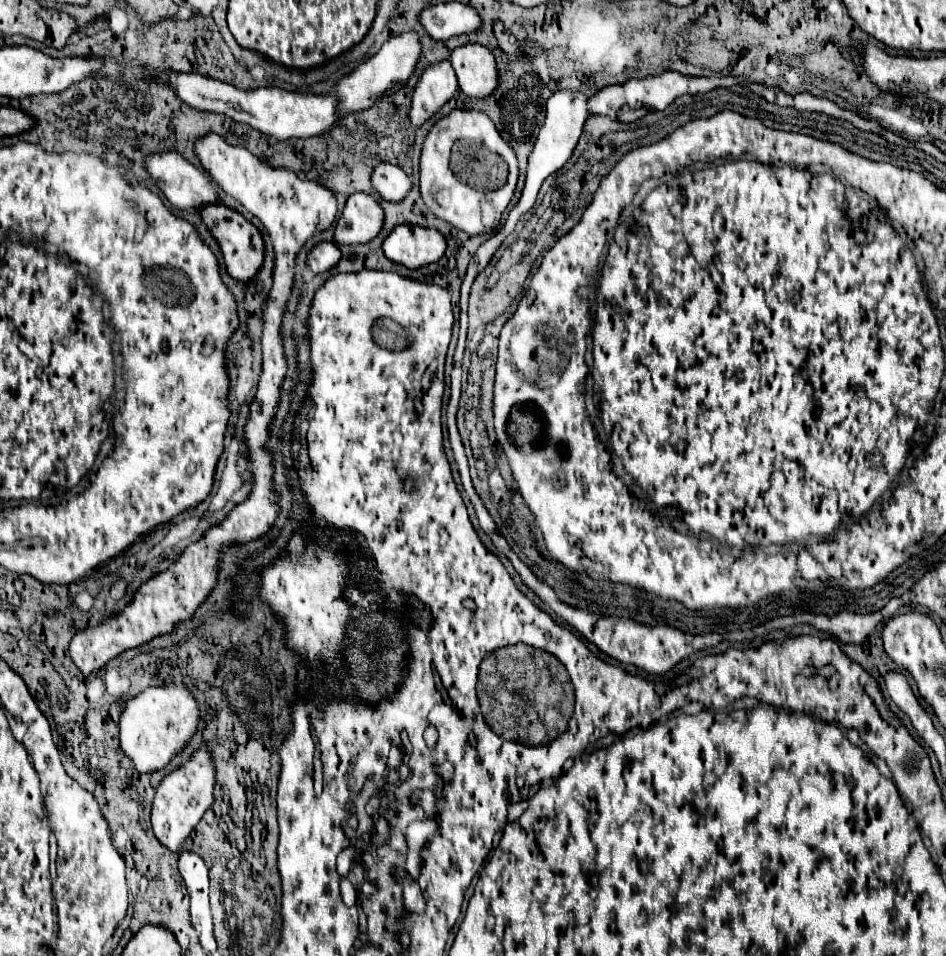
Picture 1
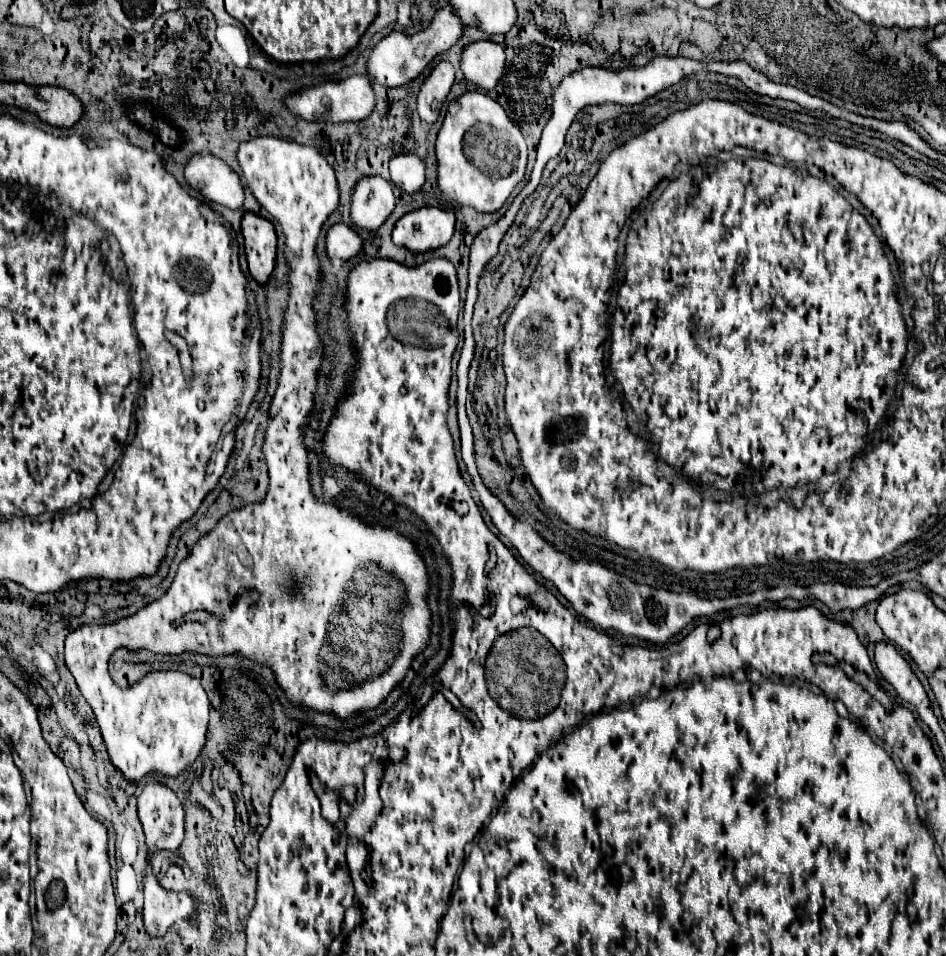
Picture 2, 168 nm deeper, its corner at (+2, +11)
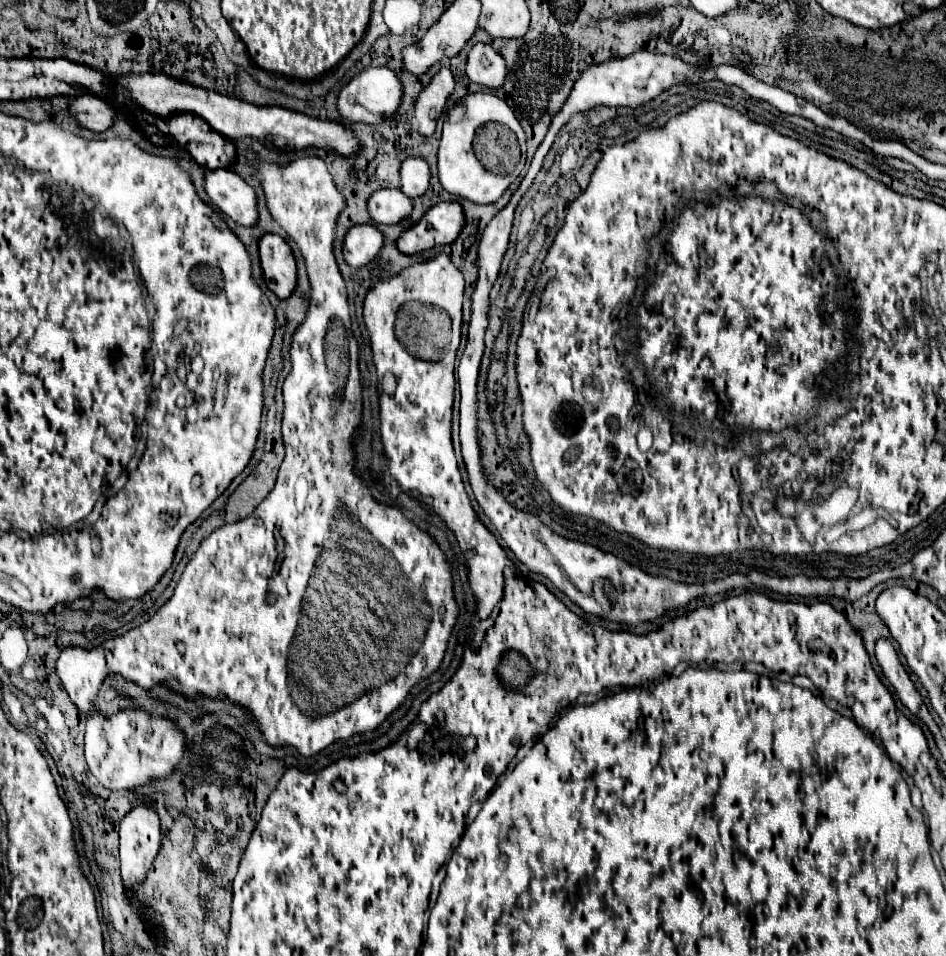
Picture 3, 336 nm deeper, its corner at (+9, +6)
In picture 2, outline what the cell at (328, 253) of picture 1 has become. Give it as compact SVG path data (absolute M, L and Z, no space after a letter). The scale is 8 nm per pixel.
M334 224L326 234L326 254L330 260L350 260L362 250L362 240L354 228L346 224Z

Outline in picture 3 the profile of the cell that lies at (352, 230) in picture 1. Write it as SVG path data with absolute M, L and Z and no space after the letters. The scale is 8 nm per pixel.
M379 189L369 199L369 215L373 223L401 223L413 211L413 199L401 189Z

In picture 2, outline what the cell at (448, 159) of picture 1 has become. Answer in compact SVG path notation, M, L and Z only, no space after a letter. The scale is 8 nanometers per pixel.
M464 92L450 102L436 138L438 190L452 202L476 212L496 212L524 178L526 144L520 128L510 122L500 104L482 92Z

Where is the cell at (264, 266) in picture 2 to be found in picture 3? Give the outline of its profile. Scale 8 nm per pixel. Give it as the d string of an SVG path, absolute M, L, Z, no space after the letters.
M265 235L259 243L259 255L267 287L279 299L291 297L297 287L297 263L287 241L279 235Z

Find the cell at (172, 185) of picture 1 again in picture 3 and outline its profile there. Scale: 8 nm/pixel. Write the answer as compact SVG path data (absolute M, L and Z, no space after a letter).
M215 169L205 175L209 199L239 225L255 225L259 221L257 195L235 171Z

